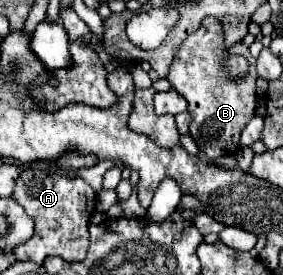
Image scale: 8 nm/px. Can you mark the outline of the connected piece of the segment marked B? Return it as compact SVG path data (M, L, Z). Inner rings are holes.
M207 17L203 25L189 35L189 39L177 51L171 71L167 75L173 89L179 91L189 103L191 121L191 137L197 141L201 155L207 159L215 159L221 155L233 155L239 149L239 135L255 115L255 59L249 53L249 47L235 43L233 47L225 47L221 23L217 19ZM227 55L243 55L249 61L249 71L245 77L231 79L227 73Z

